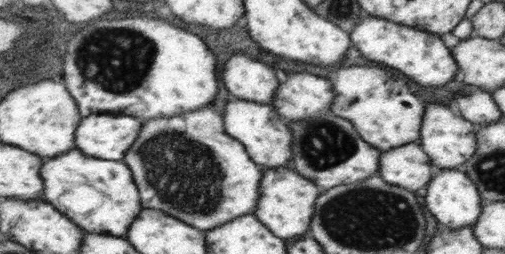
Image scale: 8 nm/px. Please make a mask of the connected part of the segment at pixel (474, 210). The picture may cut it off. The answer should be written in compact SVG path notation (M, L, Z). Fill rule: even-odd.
M443 168L436 171L434 178L427 183L423 192L429 212L445 226L445 228L472 227L482 214L482 195L478 185L463 171L453 168Z

